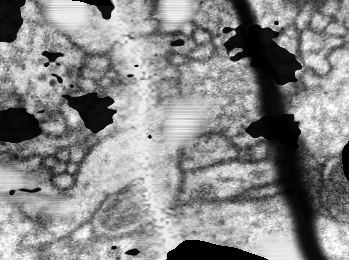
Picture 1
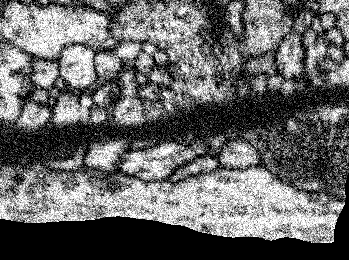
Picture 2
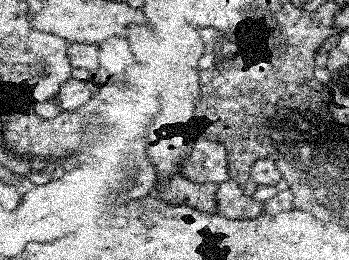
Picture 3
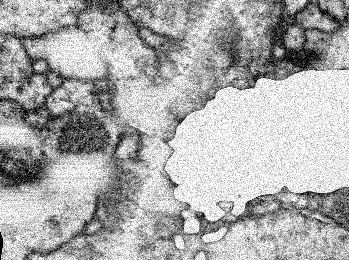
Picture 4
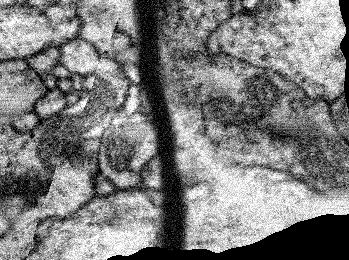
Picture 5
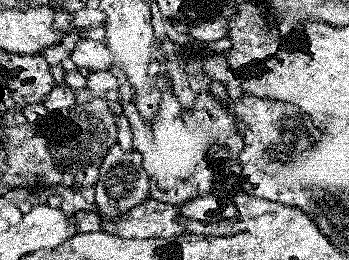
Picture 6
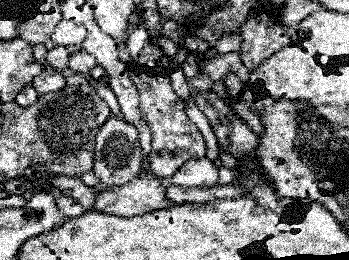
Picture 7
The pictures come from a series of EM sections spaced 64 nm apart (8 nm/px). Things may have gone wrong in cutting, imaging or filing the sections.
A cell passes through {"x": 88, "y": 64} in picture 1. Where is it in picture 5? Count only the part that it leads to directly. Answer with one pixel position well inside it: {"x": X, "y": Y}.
{"x": 41, "y": 64}

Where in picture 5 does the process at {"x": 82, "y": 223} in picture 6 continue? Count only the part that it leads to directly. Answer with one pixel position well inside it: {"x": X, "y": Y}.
{"x": 103, "y": 185}

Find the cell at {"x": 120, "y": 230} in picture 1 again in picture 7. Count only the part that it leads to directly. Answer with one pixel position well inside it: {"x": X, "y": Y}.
{"x": 119, "y": 157}

